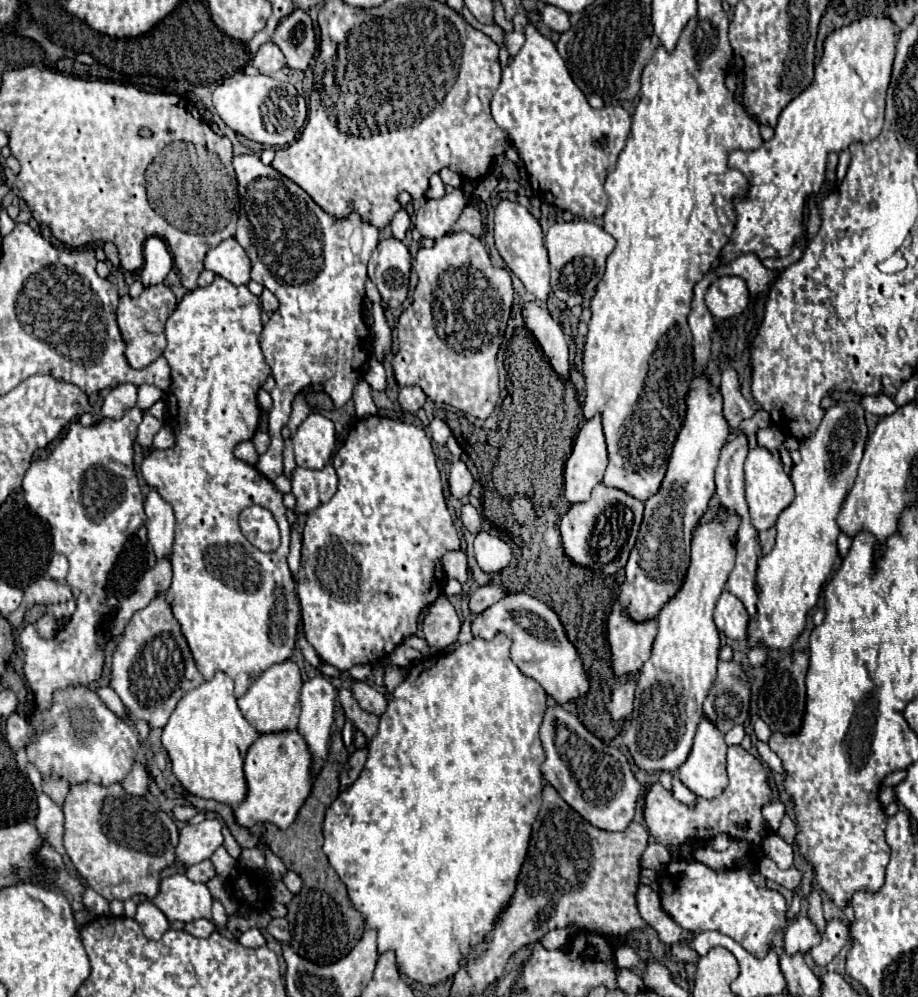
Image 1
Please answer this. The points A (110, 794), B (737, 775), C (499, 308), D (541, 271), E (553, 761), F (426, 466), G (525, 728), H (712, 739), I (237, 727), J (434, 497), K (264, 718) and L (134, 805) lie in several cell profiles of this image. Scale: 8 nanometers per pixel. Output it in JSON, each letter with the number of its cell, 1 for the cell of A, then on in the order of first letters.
{"A":1,"B":2,"C":3,"D":4,"E":5,"F":6,"G":7,"H":8,"I":9,"J":6,"K":10,"L":1}

